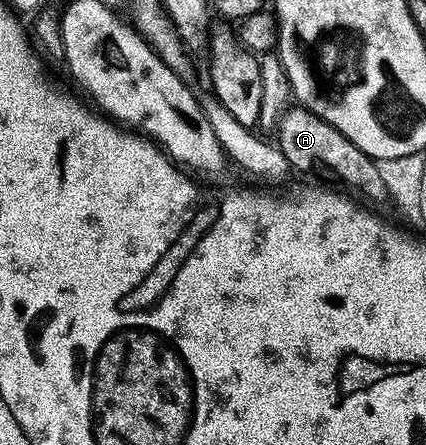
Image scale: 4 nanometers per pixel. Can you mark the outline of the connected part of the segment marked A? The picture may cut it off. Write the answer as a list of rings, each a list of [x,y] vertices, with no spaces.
[[[300,106],[289,109],[279,121],[277,146],[287,158],[294,171],[307,172],[317,166],[323,166],[351,188],[363,190],[366,196],[375,202],[387,202],[389,192],[380,177],[374,159],[362,153],[351,140],[337,132],[328,122]]]

